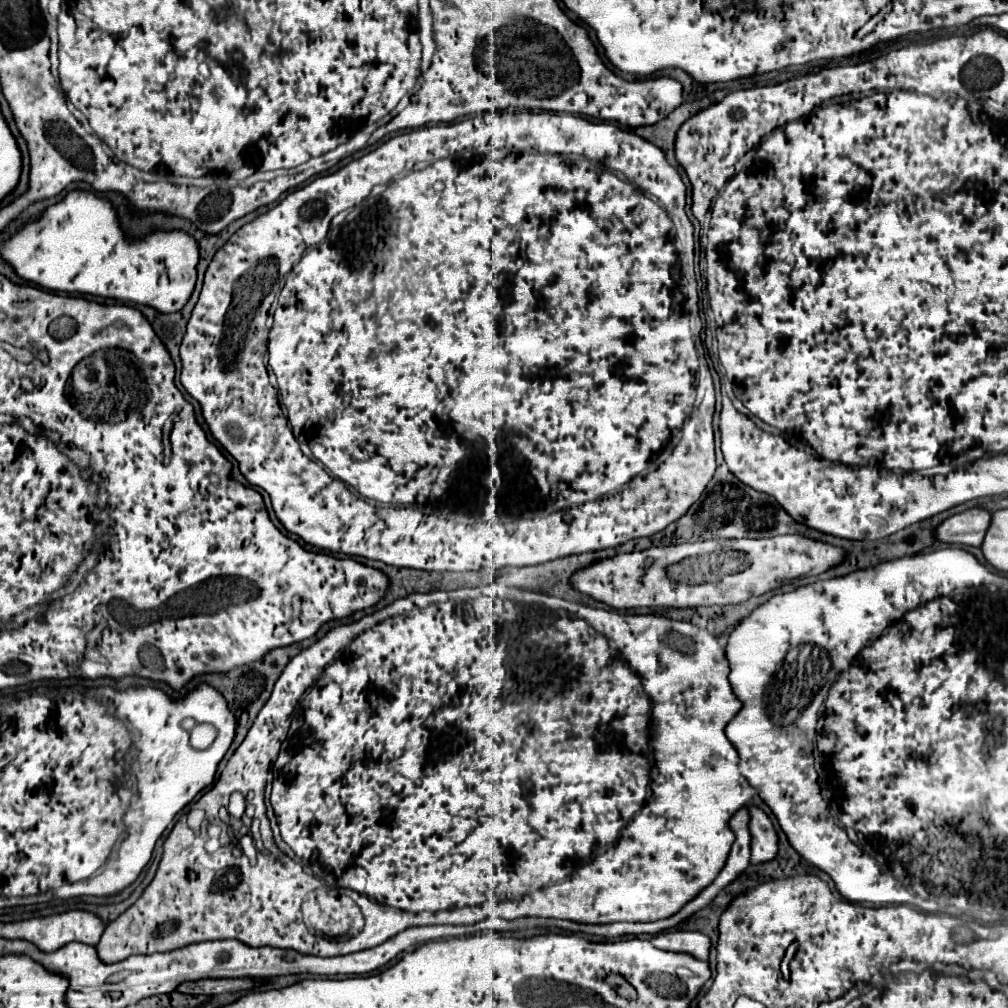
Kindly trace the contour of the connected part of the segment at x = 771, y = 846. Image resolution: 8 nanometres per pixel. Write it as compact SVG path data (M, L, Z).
M748 806L750 812L750 852L752 852L752 862L760 864L766 860L772 860L778 852L778 836L772 828L770 818L764 814L764 810L760 810L758 806Z

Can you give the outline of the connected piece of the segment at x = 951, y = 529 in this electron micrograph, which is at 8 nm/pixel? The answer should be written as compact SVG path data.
M982 506L964 510L946 518L936 530L934 536L946 544L964 544L964 546L980 546L986 530L990 526L990 512Z

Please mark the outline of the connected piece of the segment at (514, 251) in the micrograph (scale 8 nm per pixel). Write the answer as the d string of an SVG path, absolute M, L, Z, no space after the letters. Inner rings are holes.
M518 110L484 112L484 114L478 114L478 116L454 122L454 124L426 126L426 128L418 128L418 130L412 130L412 132L406 132L406 134L398 134L398 136L390 138L388 142L380 144L376 150L368 152L366 156L362 156L358 160L352 160L350 164L342 166L340 170L336 170L332 174L318 176L310 184L290 192L278 206L274 206L272 210L260 214L256 220L244 224L238 232L234 232L232 238L214 254L212 262L208 264L200 298L198 298L194 310L192 310L192 316L190 316L190 322L186 326L182 346L180 346L180 358L182 358L180 382L186 388L186 392L200 402L202 414L204 414L208 426L210 426L212 436L238 460L240 472L244 474L244 478L252 486L260 486L270 494L272 508L274 508L278 520L284 524L284 528L288 532L300 536L308 544L312 544L316 548L322 548L322 550L342 552L342 554L348 554L348 556L362 556L362 558L370 558L370 560L380 560L380 562L390 564L390 566L404 566L404 568L418 568L418 570L438 570L438 572L444 572L444 570L448 570L448 572L490 570L490 572L496 572L496 570L500 570L504 566L542 564L542 562L550 562L550 560L558 560L558 558L566 558L566 556L574 556L574 554L582 554L582 552L614 548L614 546L620 546L620 544L624 544L624 542L628 542L632 538L652 536L652 534L664 530L666 526L670 526L672 522L676 522L678 518L682 518L688 512L688 508L700 498L700 494L704 492L704 488L708 486L708 482L712 480L712 476L716 472L715 442L712 427L716 404L713 380L706 390L696 388L696 372L703 363L701 358L705 357L705 351L700 339L703 324L699 315L697 282L696 278L694 278L694 238L692 238L694 226L686 216L685 205L686 186L684 186L678 170L668 164L664 152L658 146L654 146L652 142L648 142L648 140L644 140L644 138L640 138L636 134L630 134L630 132L626 132L626 130L614 126L614 124L594 124L588 118L574 116L574 114L568 114L568 118L566 118L566 116L550 114L550 112L518 112ZM478 178L498 178L498 182L478 180ZM376 184L386 184L386 190L380 196L368 198L370 190ZM340 212L348 212L348 218L344 218L342 224L338 224L338 228L332 230L332 218L336 214L340 214ZM680 232L682 232L682 236L686 236L686 246L684 246L684 242L680 242ZM278 292L280 292L278 306L276 306L276 312L274 312L274 324L270 328L270 340L268 340L266 318L268 318L268 310L270 310L270 306L272 306ZM266 342L268 342L268 358L270 358L268 362L270 362L270 366L272 366L272 370L274 370L274 374L278 378L280 398L282 398L282 404L288 408L288 420L290 420L294 430L300 430L304 434L304 438L306 438L306 442L308 442L308 446L312 450L312 456L316 460L310 460L308 456L304 456L304 452L300 450L298 440L294 438L292 430L286 424L288 422L286 416L280 410L278 392L270 384L268 372L264 368ZM476 438L478 438L478 464L472 462ZM492 466L494 466L494 496L492 496L492 500L488 500L488 494L492 490L492 480L490 480L492 478L490 476Z

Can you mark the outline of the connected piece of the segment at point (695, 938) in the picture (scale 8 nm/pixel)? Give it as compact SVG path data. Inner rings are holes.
M676 930L676 932L664 932L650 938L650 944L660 950L674 950L674 952L688 952L700 960L708 960L710 940L708 936L700 932L690 930Z

